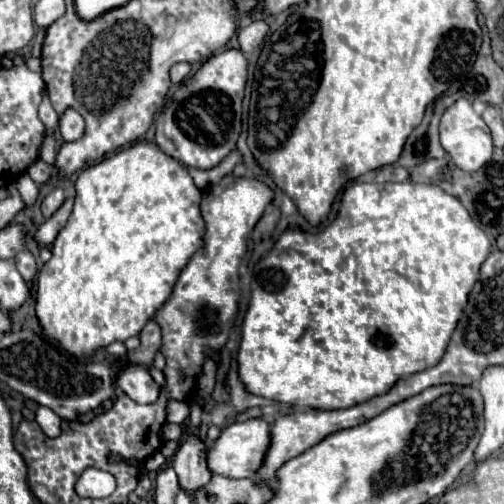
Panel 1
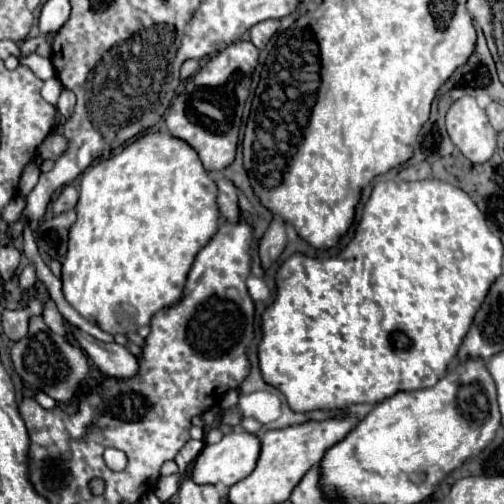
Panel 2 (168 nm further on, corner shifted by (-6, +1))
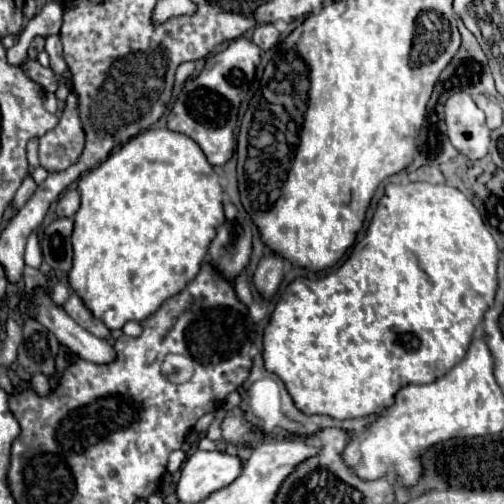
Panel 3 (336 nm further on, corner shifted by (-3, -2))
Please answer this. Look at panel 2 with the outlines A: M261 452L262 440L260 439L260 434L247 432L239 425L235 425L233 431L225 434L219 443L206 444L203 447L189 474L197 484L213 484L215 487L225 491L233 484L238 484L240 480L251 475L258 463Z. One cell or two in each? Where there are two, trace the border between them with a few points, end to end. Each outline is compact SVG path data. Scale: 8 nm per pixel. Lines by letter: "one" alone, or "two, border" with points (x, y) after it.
A: one

